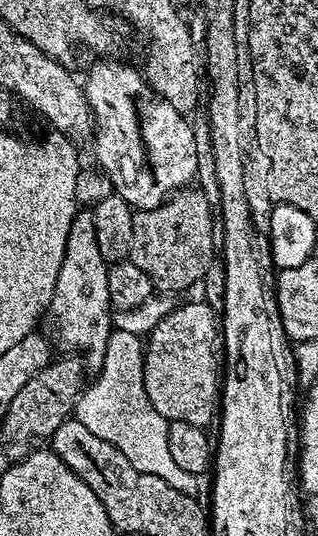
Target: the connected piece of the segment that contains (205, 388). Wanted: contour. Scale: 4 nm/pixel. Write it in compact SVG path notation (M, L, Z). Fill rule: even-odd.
M185 304L169 312L153 328L145 348L145 393L166 420L191 422L203 429L214 423L219 412L219 316L209 304Z

